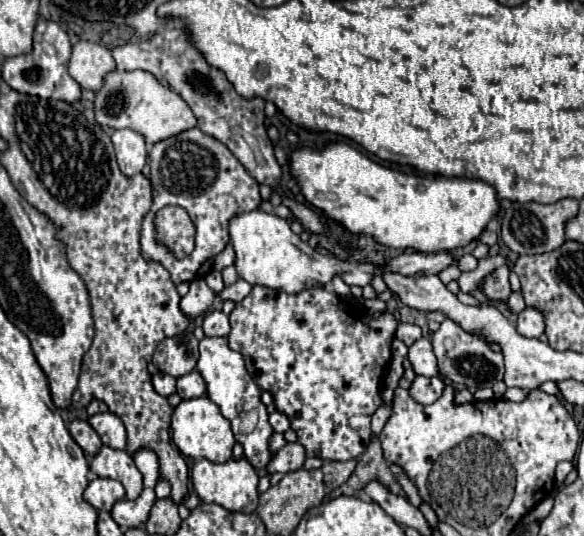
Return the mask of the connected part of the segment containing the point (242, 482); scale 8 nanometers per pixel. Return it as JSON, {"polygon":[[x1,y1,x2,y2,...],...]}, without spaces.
{"polygon":[[230,458,228,462,216,464,210,460,198,460,192,466,192,484,202,502,214,502,224,506,230,512,244,512,250,514,258,508,258,474,254,466,246,458]]}

